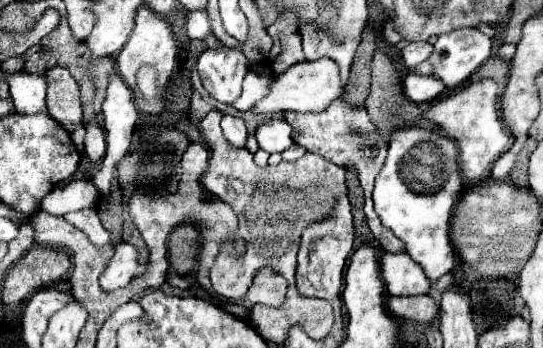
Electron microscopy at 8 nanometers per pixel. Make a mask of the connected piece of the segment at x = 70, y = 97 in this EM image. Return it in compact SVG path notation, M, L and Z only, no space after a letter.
M53 67L47 71L47 107L59 123L77 125L83 121L79 85L65 67Z

